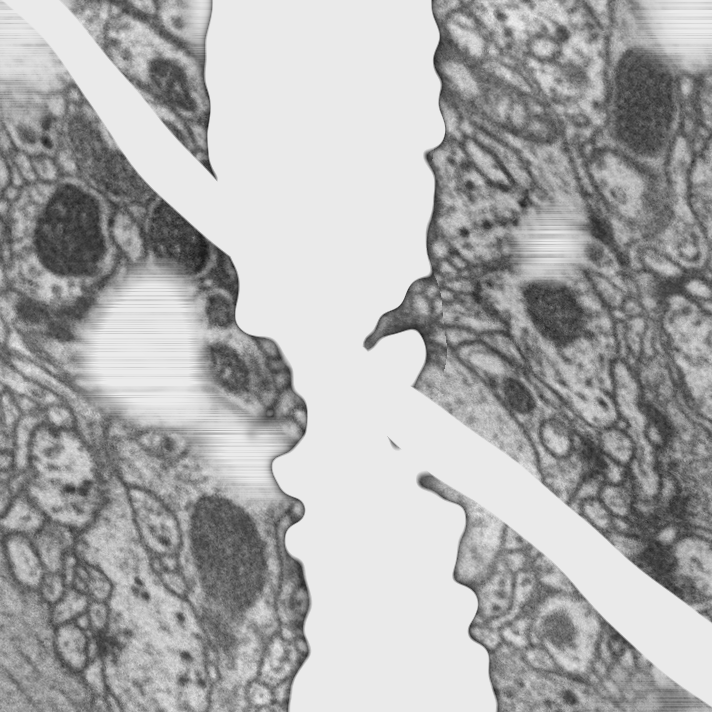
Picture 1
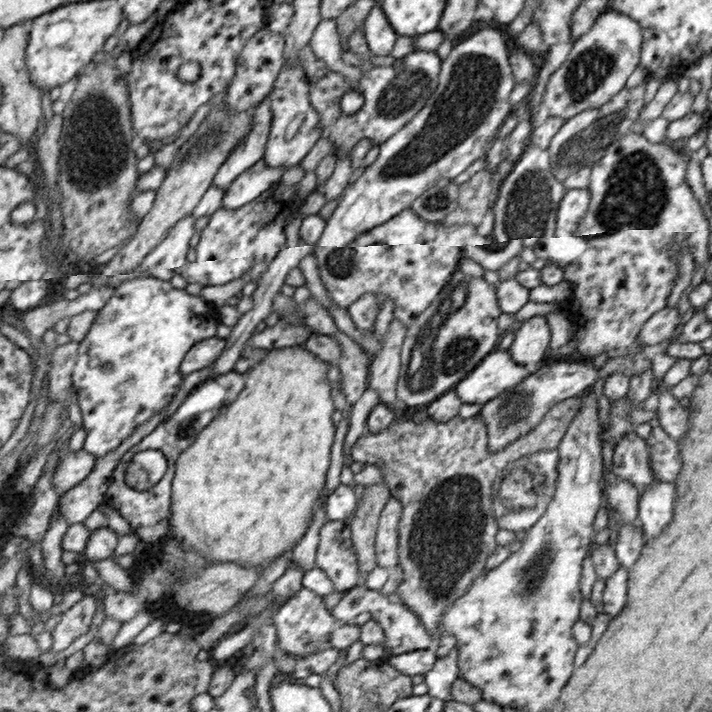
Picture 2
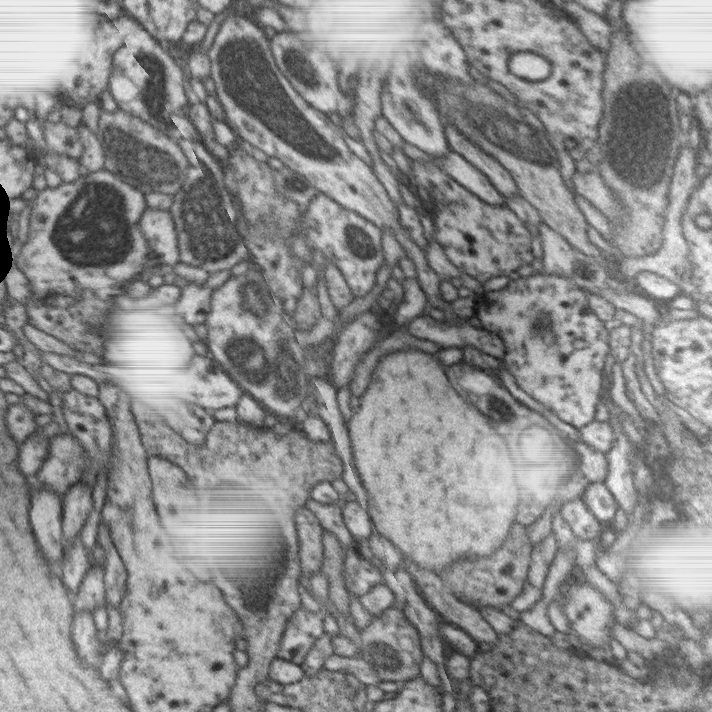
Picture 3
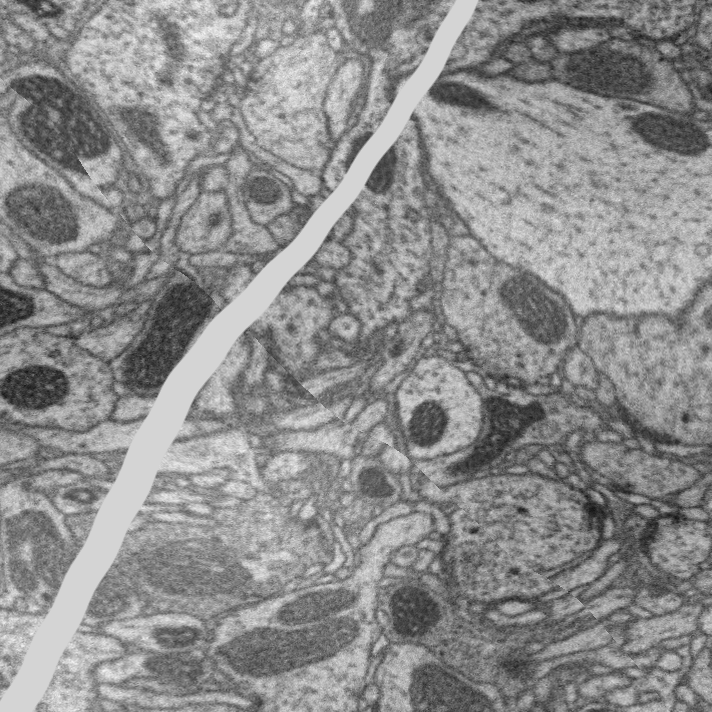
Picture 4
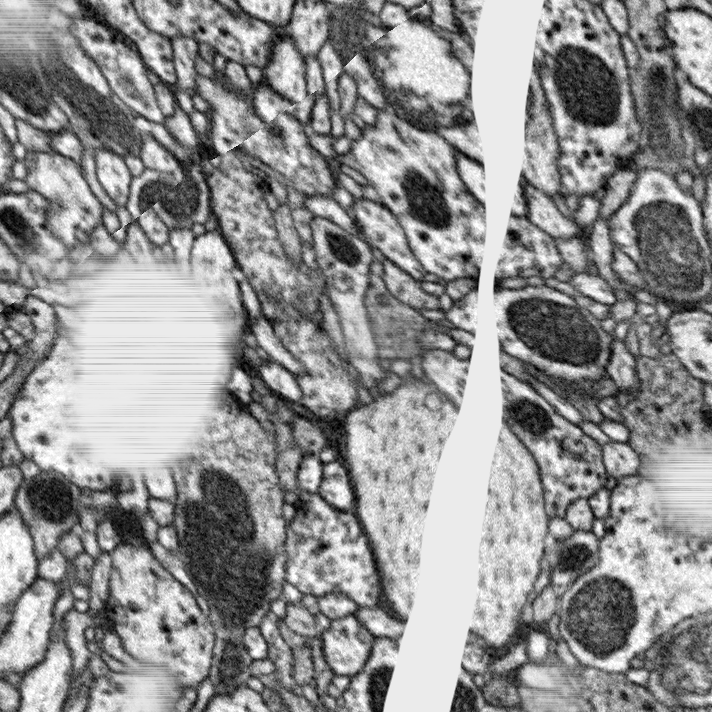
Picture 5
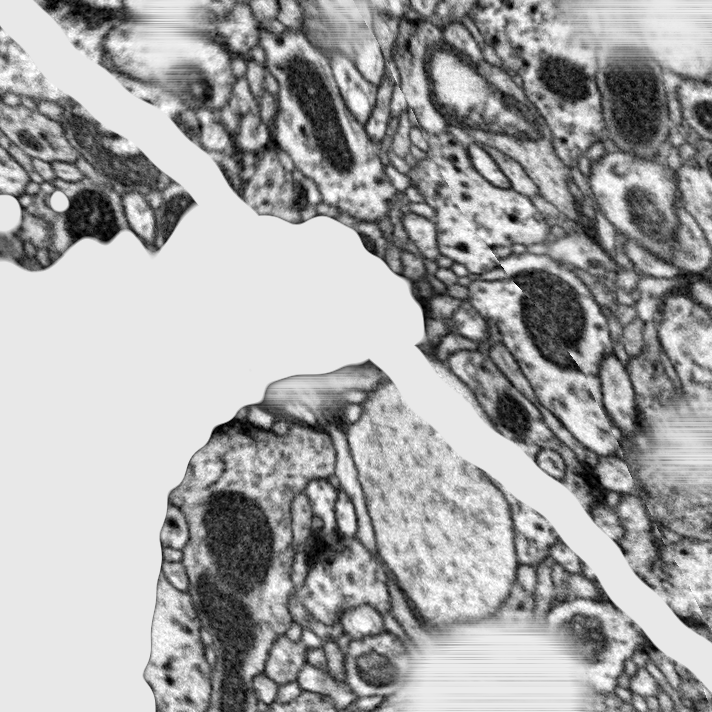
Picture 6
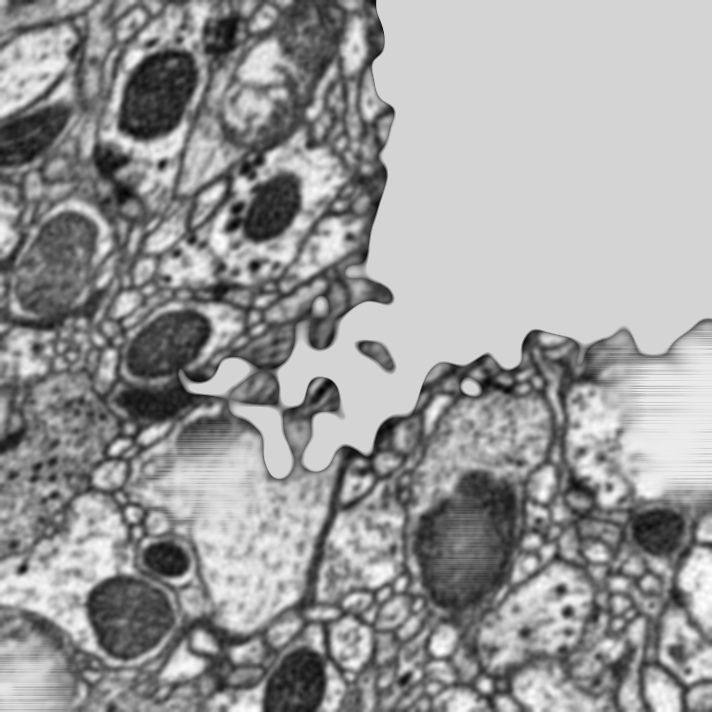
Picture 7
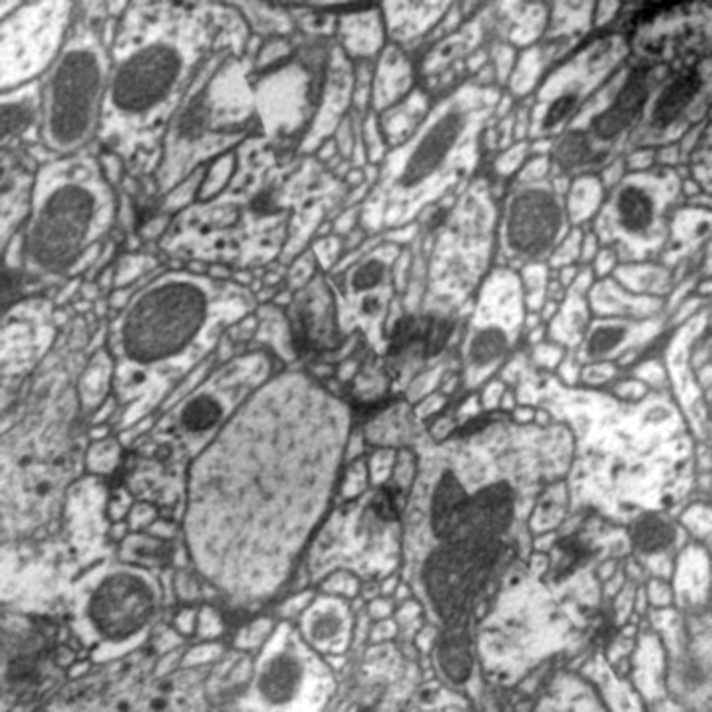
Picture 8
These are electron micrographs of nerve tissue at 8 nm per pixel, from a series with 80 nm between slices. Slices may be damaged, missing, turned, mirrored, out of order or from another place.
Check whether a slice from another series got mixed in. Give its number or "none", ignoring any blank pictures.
4

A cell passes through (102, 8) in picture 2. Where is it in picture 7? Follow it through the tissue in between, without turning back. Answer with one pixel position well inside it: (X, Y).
(30, 65)

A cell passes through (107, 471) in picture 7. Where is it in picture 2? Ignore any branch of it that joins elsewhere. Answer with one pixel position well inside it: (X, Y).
(74, 467)

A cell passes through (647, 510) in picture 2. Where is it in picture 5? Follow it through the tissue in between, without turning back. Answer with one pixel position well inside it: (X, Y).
(12, 564)

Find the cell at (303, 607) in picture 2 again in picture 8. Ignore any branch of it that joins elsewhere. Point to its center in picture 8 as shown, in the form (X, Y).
(326, 625)

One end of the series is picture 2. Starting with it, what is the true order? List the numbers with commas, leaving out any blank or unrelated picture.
2, 3, 1, 6, 8, 5, 7

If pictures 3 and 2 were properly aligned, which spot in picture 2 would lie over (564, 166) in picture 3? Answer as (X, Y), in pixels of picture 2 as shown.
(165, 167)

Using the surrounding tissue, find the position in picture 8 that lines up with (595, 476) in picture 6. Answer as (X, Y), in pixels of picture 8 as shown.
(121, 460)

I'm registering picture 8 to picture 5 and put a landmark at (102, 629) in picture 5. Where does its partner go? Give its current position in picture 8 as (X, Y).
(608, 653)

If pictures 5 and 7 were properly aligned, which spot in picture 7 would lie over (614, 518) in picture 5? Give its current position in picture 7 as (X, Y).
(115, 528)

